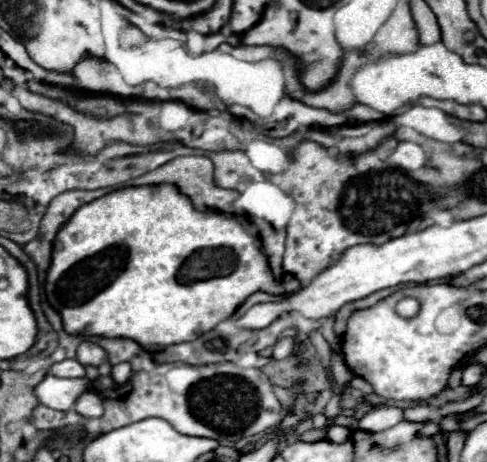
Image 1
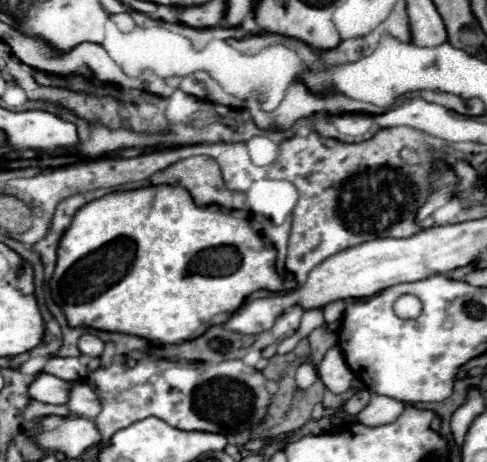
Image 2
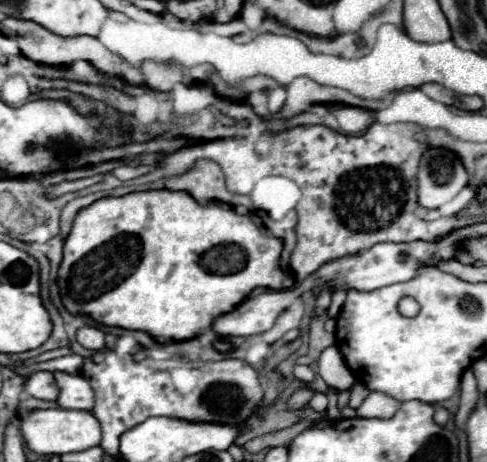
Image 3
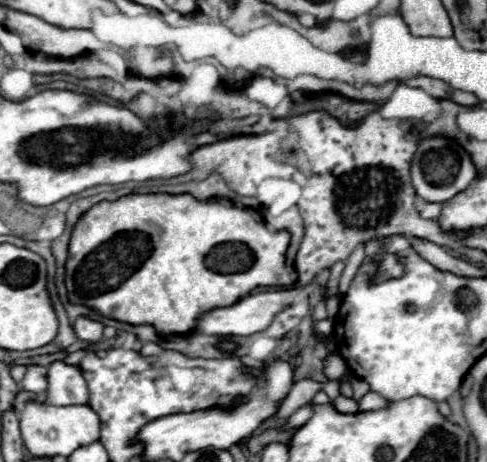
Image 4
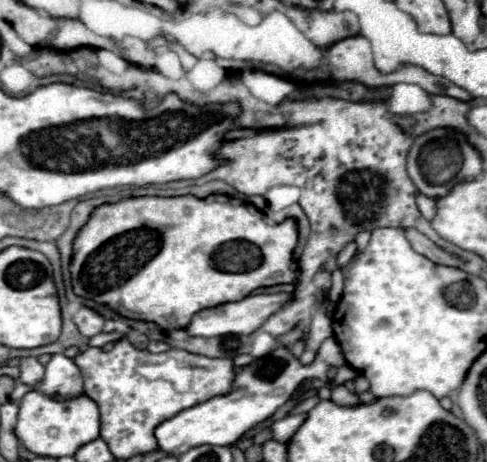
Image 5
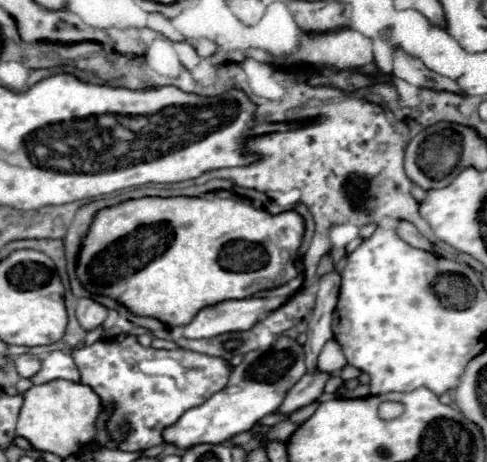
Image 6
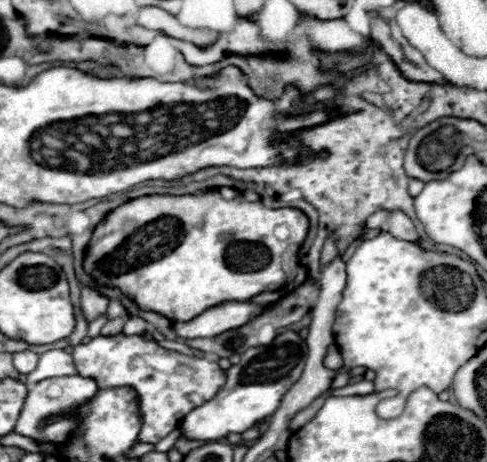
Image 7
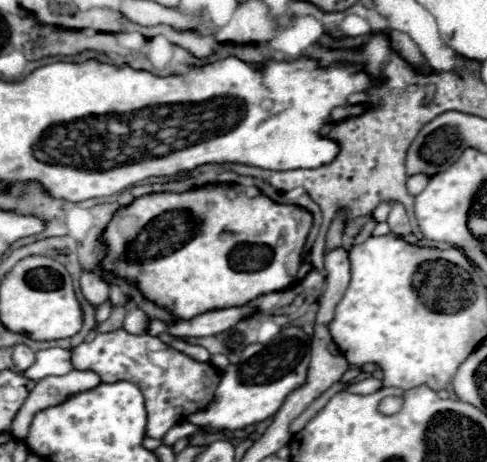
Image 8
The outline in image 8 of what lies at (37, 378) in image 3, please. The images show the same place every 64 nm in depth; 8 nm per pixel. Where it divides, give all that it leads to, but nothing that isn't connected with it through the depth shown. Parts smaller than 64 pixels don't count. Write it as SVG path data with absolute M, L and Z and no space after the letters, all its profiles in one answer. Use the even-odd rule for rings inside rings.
M16 344L14 346L14 366L24 372L24 368L32 366L32 360L34 360L34 350L28 348L26 344Z

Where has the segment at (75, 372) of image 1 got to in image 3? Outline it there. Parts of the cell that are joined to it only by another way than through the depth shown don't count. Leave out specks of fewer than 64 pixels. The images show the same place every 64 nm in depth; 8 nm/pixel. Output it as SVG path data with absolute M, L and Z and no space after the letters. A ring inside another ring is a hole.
M70 354L70 356L56 358L56 360L40 362L40 364L38 364L38 368L40 368L40 370L48 370L48 372L62 370L62 372L76 372L76 374L80 374L82 364L84 364L84 358L82 358L82 356L78 356L78 354Z

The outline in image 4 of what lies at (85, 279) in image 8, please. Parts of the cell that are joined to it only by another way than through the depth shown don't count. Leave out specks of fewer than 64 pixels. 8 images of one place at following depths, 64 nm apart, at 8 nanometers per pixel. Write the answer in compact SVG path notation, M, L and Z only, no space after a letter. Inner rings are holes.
M78 316L74 320L74 330L78 334L80 340L88 340L88 342L100 342L102 340L102 330L104 326L88 316Z

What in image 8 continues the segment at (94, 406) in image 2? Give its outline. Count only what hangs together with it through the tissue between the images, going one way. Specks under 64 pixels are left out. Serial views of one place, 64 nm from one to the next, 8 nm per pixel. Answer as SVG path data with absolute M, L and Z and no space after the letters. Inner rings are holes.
M46 348L46 350L38 350L36 352L36 362L24 372L24 376L28 376L30 380L42 380L44 376L60 376L64 372L72 370L72 362L70 362L70 350L64 348Z

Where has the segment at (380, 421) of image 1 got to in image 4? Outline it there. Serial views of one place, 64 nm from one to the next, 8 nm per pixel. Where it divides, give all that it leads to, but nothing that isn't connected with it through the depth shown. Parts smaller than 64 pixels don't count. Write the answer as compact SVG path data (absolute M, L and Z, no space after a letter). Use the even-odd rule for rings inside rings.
M368 392L360 400L360 410L376 410L376 408L384 408L386 404L388 404L388 400L384 400L382 396L376 396L376 392Z

